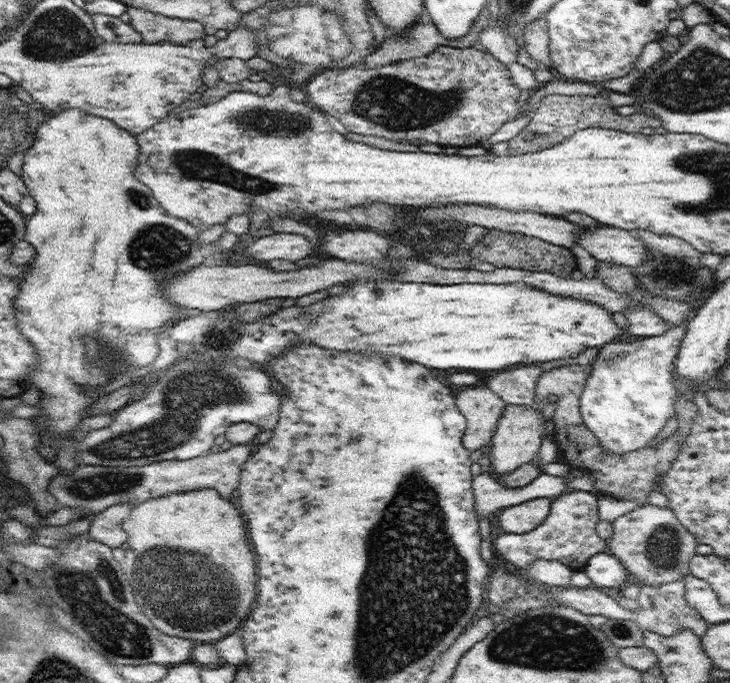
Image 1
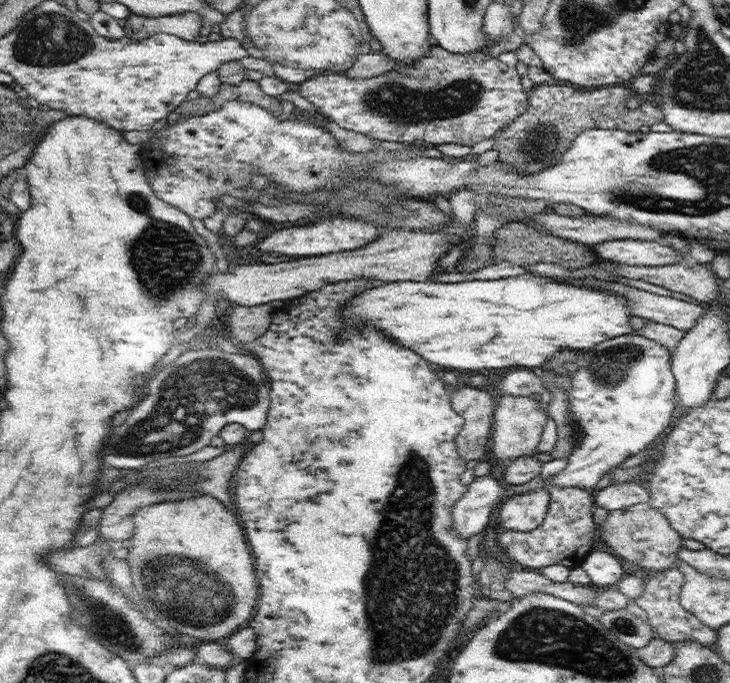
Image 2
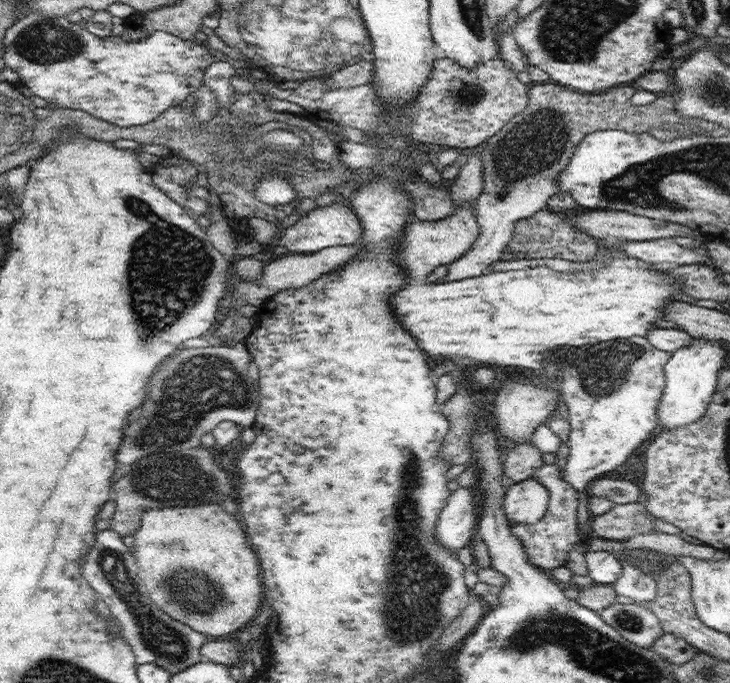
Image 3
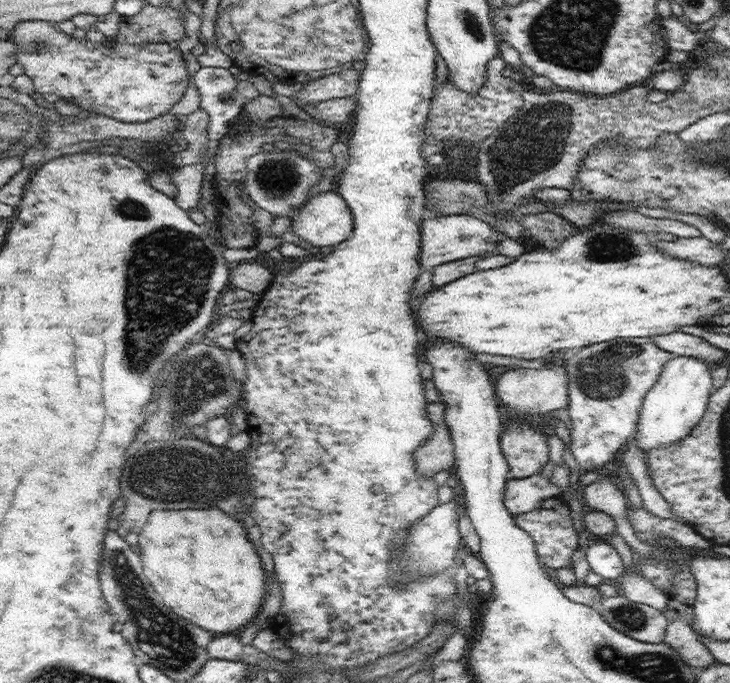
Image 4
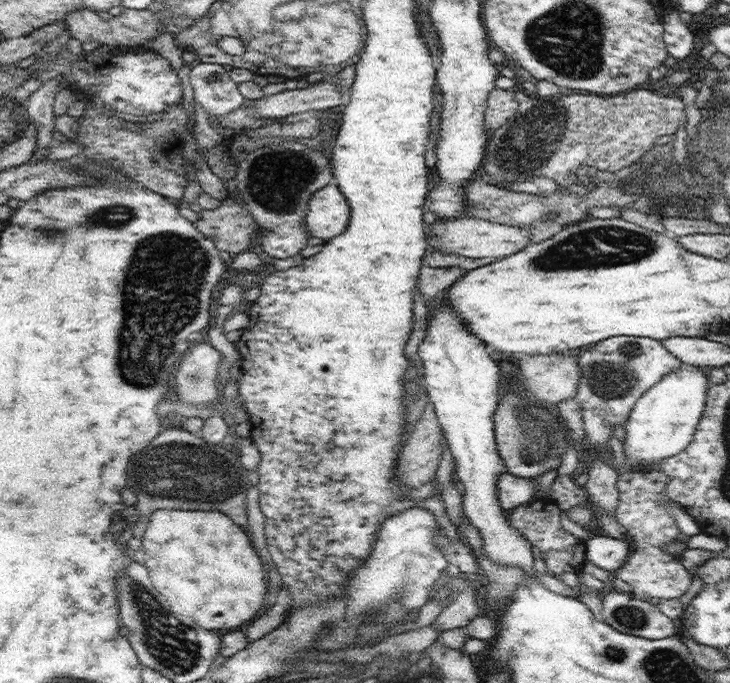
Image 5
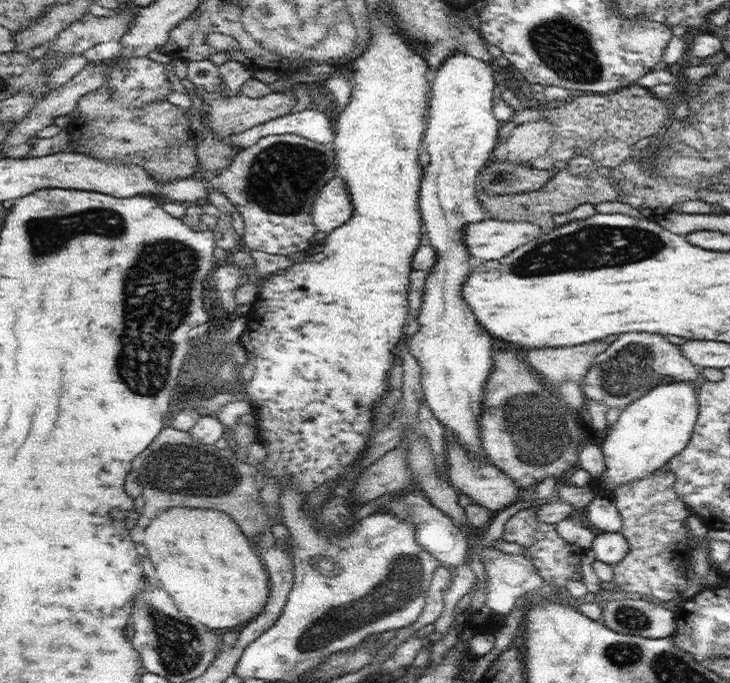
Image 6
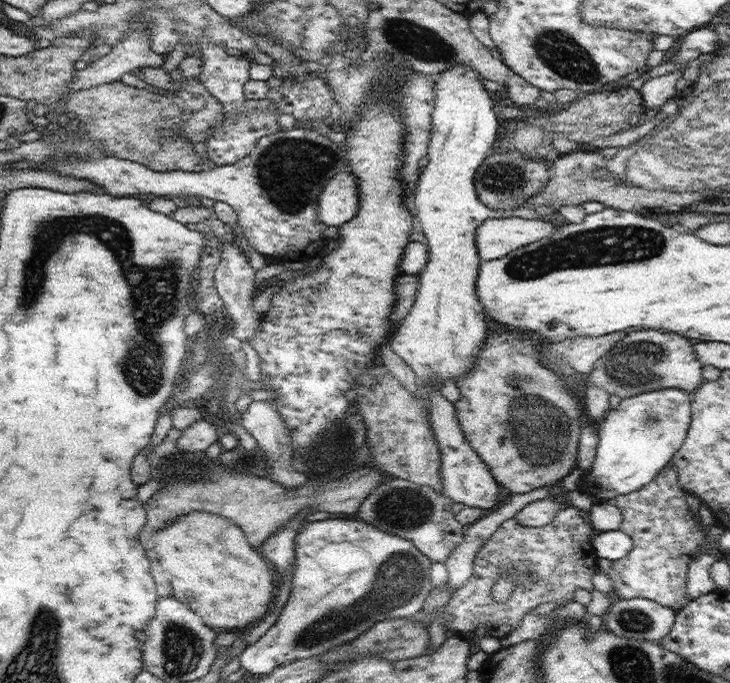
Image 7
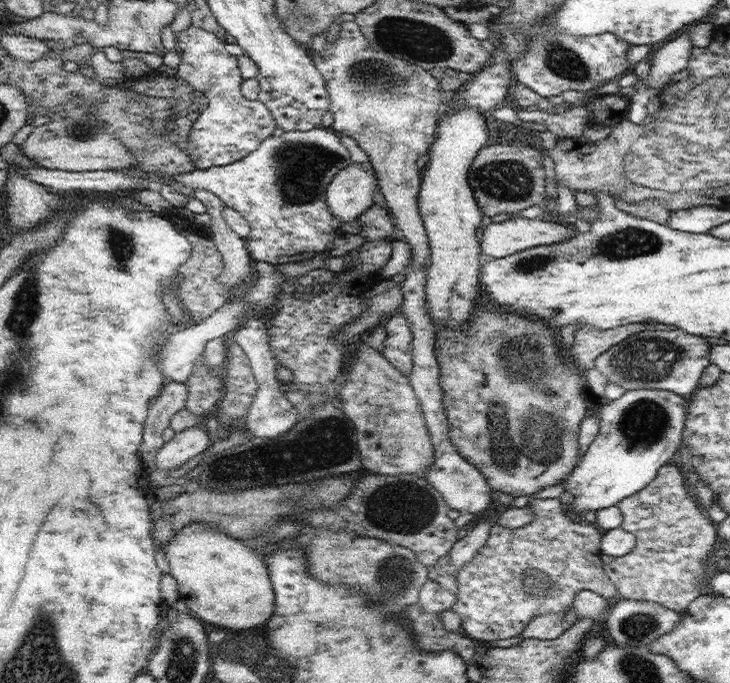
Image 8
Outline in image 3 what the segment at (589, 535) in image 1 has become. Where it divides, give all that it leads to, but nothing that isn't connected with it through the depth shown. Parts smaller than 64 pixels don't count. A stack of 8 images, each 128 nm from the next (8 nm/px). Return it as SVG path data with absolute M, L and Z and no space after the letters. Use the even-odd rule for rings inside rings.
M558 463L546 464L531 477L543 484L549 492L549 505L544 516L536 524L511 524L511 531L522 541L523 549L532 564L540 569L553 569L566 564L568 555L581 544L576 509L580 506L579 492L562 478Z

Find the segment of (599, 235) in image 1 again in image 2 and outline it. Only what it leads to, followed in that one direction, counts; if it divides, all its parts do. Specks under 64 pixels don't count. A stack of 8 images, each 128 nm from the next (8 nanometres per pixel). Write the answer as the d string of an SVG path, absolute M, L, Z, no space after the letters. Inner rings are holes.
M623 238L592 246L598 259L628 266L664 266L682 260L677 250L663 241Z

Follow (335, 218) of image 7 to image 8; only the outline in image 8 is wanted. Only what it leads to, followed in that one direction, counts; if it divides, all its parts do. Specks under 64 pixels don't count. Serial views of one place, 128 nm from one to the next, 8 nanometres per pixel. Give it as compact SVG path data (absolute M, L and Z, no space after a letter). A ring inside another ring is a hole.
M351 162L346 168L339 170L327 186L326 204L339 222L352 222L373 203L372 196L378 192L377 176L375 171L366 164L353 164Z

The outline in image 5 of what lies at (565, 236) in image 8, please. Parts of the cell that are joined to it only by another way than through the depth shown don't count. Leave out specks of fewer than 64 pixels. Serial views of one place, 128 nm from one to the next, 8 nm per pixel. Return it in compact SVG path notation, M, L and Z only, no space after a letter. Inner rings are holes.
M458 217L436 220L427 228L432 243L431 249L441 250L442 252L453 252L458 256L466 258L488 258L488 257L507 257L516 254L519 250L526 248L533 237L527 230L517 226L508 226L490 222L478 217Z

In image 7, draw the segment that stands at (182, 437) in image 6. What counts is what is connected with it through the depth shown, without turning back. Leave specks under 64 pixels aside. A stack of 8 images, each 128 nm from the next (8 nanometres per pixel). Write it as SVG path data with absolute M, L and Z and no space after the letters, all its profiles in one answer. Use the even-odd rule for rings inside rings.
M172 427L168 434L162 439L159 445L156 445L150 452L148 460L150 461L151 480L160 482L160 490L152 495L150 499L143 504L146 511L146 524L138 533L138 540L146 550L153 550L152 532L163 529L169 525L175 518L181 517L194 511L206 511L225 516L235 522L246 535L248 542L259 549L264 541L290 519L303 511L304 508L314 508L316 511L330 513L355 514L364 499L368 498L372 492L377 490L377 486L388 477L382 469L375 467L374 464L368 464L364 467L348 472L340 478L332 478L326 482L317 482L315 477L310 477L302 488L297 490L288 490L279 482L273 481L270 476L257 477L252 474L238 474L234 470L226 470L218 464L219 457L211 459L205 451L188 452L178 448L178 439L181 431Z

